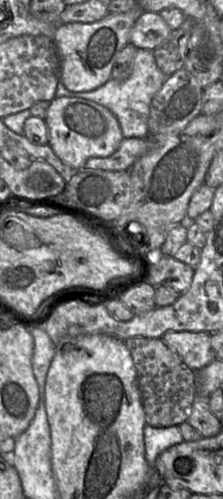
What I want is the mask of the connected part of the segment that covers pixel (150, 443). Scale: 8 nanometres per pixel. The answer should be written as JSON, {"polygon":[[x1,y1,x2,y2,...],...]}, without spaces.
{"polygon":[[178,425,168,427,144,427,145,458,152,469,155,468,156,458,169,447,183,441]]}

